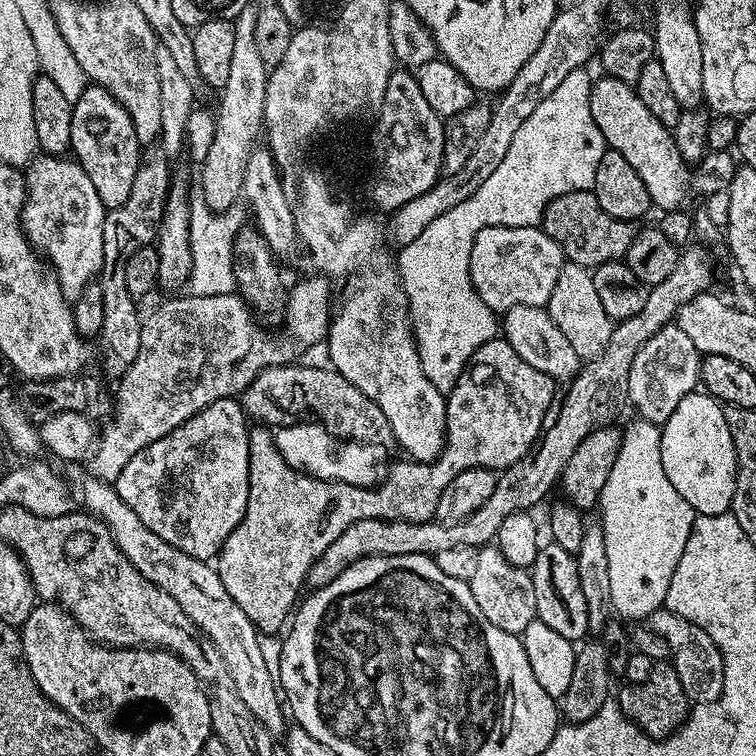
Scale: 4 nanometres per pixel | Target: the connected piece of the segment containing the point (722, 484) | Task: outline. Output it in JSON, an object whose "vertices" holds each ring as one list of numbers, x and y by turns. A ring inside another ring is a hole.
{"vertices":[[703,390,691,392,678,402,659,433,662,470,666,470,666,478,670,478,674,490,701,516,729,511,736,485,736,451,720,401]]}

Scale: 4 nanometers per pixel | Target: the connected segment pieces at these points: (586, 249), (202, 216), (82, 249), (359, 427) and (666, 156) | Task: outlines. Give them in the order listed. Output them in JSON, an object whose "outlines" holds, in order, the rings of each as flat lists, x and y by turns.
{"outlines":[[[595,191,567,192,551,200,544,208,542,227,546,235,558,242,571,263,589,270,611,260,623,260,638,231,633,221,619,220,603,212,598,206]],[[203,198,193,199,191,206,190,250,192,251,192,269,188,275,187,291,193,296,231,293,236,288,234,266,232,265,232,247,236,241,236,235,242,227,239,211,218,212,215,208,210,207]],[[67,155,33,156,24,172,26,199,20,225,33,248,50,265,62,294,69,302,79,298,83,288,97,279,104,261,102,230,106,209,94,191,86,170]],[[300,363,279,364,257,374,252,384,242,393,243,409,253,421,256,419,256,422,264,426,281,426,287,425,293,418,315,418,339,441,372,442,379,437,376,435,379,434,380,428,382,432,385,427,384,415,374,402,370,402,370,398,366,398,366,394,362,394,362,390,346,382,346,378,342,378,342,374,338,374,331,366,307,368]],[[607,74,601,77,592,85,590,114,594,114,594,122,598,122,598,130,602,130,605,145,622,154,622,158,634,166,638,178,646,182,646,190,650,190,650,198,657,209,671,209,675,200,686,199,690,192,688,179,692,172,688,168,691,167,678,154,678,146,669,128,642,106,642,98,638,98,635,87]]]}

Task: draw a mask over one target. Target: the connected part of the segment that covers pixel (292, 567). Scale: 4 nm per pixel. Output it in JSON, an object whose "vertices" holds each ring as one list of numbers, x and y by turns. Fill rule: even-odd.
{"vertices":[[503,338,486,342,469,358,467,366,456,380,456,385,447,393,444,448,440,455,427,462,396,464,392,473,389,471,371,488,317,480,303,472,297,472,283,460,273,440,273,433,264,426,256,426,256,429,253,427,248,433,249,501,246,502,245,516,226,538,214,564,222,578,222,586,226,586,230,598,234,598,234,602,238,602,242,610,246,610,246,618,250,618,257,630,264,634,279,633,279,628,283,629,289,623,297,607,298,597,301,595,300,587,305,587,310,566,314,566,314,562,322,558,326,546,330,546,330,542,334,542,334,538,338,538,338,534,342,534,346,526,366,518,405,520,419,524,423,520,433,519,438,498,442,498,442,490,446,490,446,486,450,486,450,482,454,482,454,478,462,470,487,468,489,464,493,469,503,470,518,462,522,454,531,450,540,436,546,410,553,407,556,388,557,381,542,374,542,370,530,366,530,362,522,362,522,358,518,358,514,351,514,346,507,344]]}

